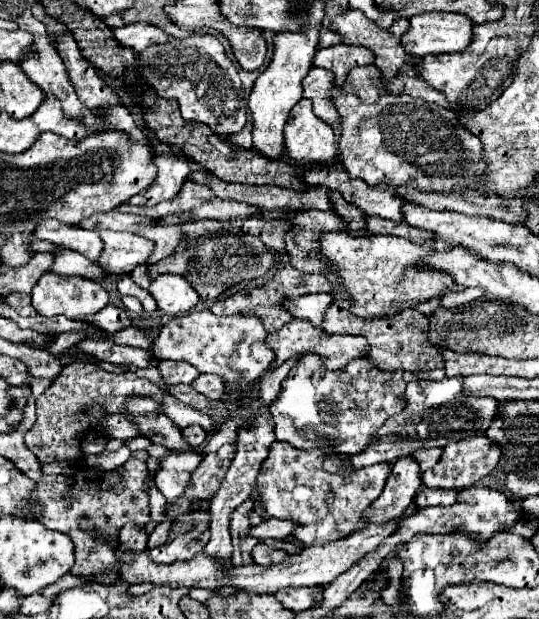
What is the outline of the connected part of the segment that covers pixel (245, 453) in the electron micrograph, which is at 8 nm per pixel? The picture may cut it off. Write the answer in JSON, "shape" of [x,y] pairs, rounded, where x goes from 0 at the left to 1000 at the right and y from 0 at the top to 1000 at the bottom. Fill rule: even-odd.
{"shape":[[[492,656],[492,662],[484,662],[484,669],[477,669],[466,685],[458,685],[451,695],[440,695],[440,733],[429,746],[425,763],[417,766],[403,798],[395,801],[391,814],[388,814],[388,827],[395,834],[391,840],[391,872],[380,882],[380,892],[391,898],[410,898],[421,911],[429,905],[429,863],[425,863],[425,834],[429,827],[451,814],[473,792],[473,772],[481,766],[484,746],[495,740],[499,733],[499,721],[510,714],[510,701],[506,701],[506,672],[499,669],[499,659]]]}

